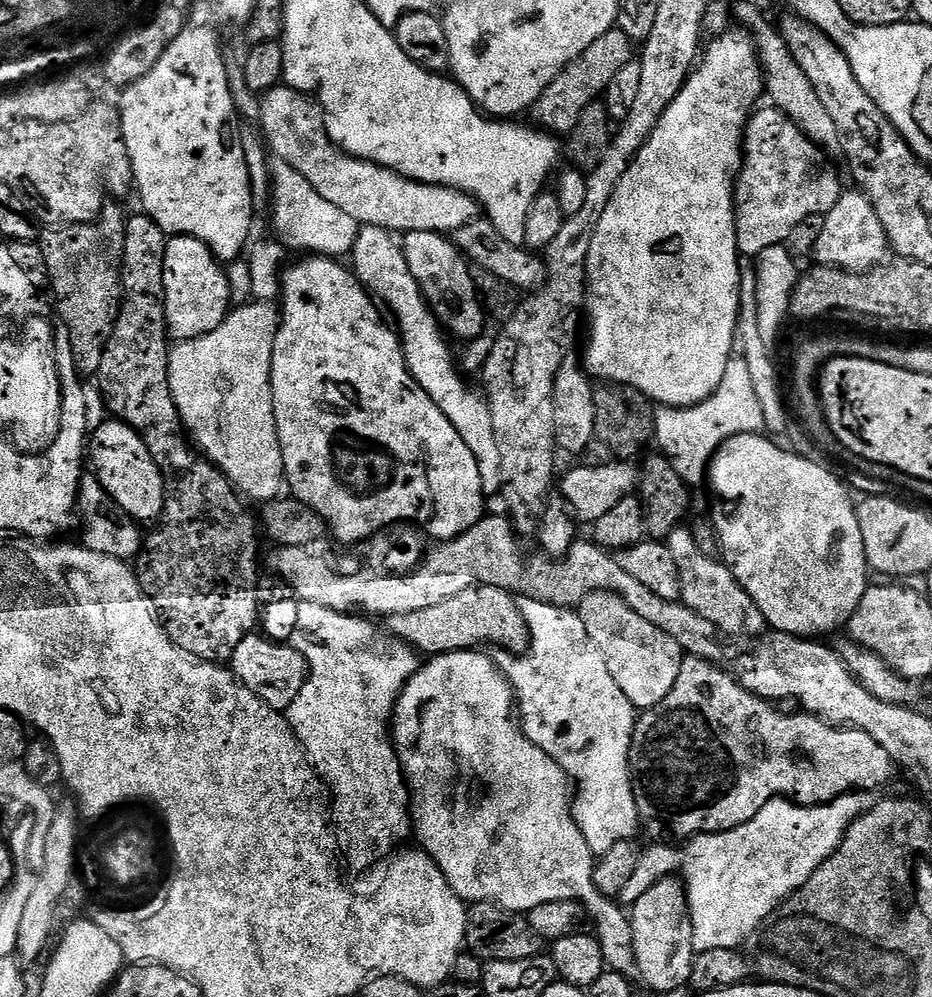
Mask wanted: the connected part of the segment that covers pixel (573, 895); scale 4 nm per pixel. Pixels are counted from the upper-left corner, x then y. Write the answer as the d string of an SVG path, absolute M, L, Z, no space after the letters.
M465 650L431 657L427 662L421 663L420 669L404 683L402 694L396 699L396 708L392 711L392 745L396 747L396 759L401 762L401 770L411 793L411 817L415 839L420 839L419 847L440 867L442 874L446 874L446 882L450 882L452 889L465 902L491 904L503 908L505 912L526 914L534 910L534 906L546 906L546 902L579 900L587 910L594 928L596 924L594 935L600 940L605 965L611 971L622 973L630 981L639 981L640 972L636 968L634 954L634 930L629 913L615 899L602 895L594 886L597 857L590 850L578 822L572 817L574 785L568 774L562 770L562 766L558 766L558 762L554 762L554 758L550 758L546 750L534 746L534 742L524 736L524 729L520 726L518 712L514 707L511 684L497 663L482 655L484 654L478 650Z

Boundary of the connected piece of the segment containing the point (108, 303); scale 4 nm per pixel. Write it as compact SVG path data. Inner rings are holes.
M119 203L105 204L99 218L90 224L66 224L39 233L43 271L48 272L57 300L55 315L70 332L74 366L84 378L92 378L99 373L102 354L120 313L126 212L116 204Z

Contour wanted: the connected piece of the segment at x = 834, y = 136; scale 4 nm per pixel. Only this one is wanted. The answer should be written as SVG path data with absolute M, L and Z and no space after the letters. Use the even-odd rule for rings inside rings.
M752 4L738 5L736 16L745 24L741 25L754 37L756 55L760 58L760 67L764 69L764 87L767 99L772 99L769 101L780 111L786 113L818 147L824 149L825 153L839 153L838 126L834 126L834 118L830 118L826 106L822 106L822 98L818 98L818 90L814 90L814 82L810 82L810 78L806 78L802 66L798 66L798 62L794 62L779 27L772 25L771 28L764 21L763 14Z

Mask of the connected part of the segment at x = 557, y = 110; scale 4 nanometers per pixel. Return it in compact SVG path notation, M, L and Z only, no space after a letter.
M617 27L602 34L602 38L594 38L594 42L590 42L590 46L586 46L586 50L582 50L574 62L566 65L558 78L546 86L546 90L542 90L542 98L538 98L538 102L530 109L530 116L537 120L535 123L549 134L570 134L578 126L585 110L603 97L614 74L618 74L622 66L633 63L632 48L634 41L626 38L626 34L622 34Z

